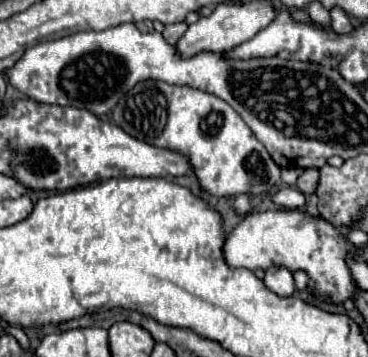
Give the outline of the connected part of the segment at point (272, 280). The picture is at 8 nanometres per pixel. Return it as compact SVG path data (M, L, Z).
M273 265L265 271L265 285L277 293L277 295L293 295L295 293L295 283L293 283L293 275L287 267L281 265Z

